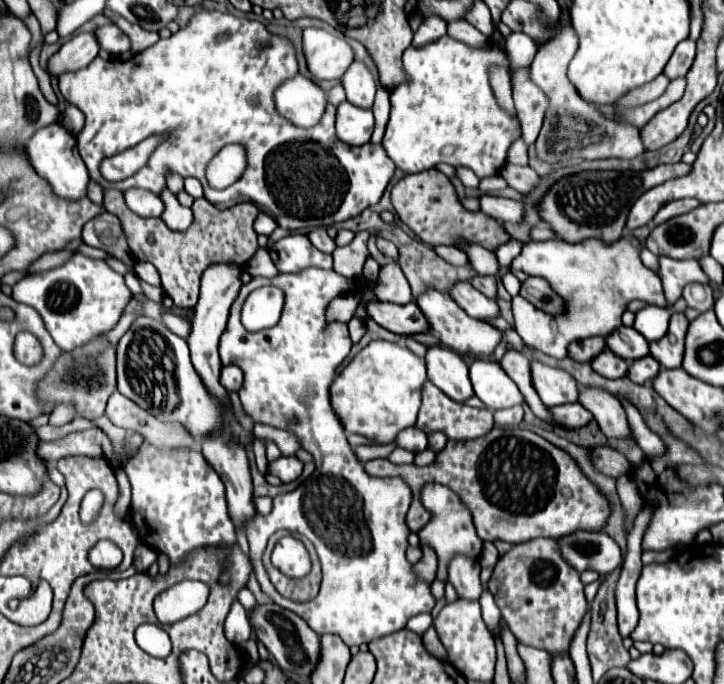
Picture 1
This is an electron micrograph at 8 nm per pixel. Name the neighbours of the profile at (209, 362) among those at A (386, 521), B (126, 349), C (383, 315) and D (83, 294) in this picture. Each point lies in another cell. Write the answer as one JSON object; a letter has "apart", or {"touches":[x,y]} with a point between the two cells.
{"A":{"touches":[226,326]},"B":{"touches":[209,393]},"C":"apart","D":"apart"}

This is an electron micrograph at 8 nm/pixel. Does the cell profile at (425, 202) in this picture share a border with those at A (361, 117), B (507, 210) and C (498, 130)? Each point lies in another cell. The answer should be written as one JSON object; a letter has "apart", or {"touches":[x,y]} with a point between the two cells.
{"A":"apart","B":{"touches":[490,216]},"C":{"touches":[420,171]}}

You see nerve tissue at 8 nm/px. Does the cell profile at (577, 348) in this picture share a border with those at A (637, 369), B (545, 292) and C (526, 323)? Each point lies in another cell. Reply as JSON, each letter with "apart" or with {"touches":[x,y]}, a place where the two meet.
{"A":"apart","B":"apart","C":{"touches":[582,340]}}

